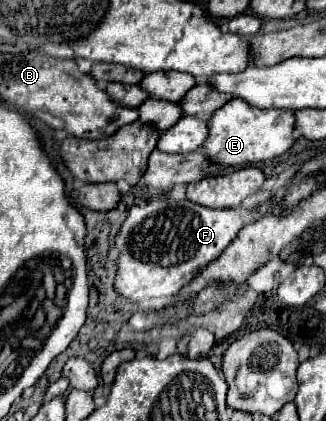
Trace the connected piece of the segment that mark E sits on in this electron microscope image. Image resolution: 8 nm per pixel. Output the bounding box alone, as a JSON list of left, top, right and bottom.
[201,100,293,168]

